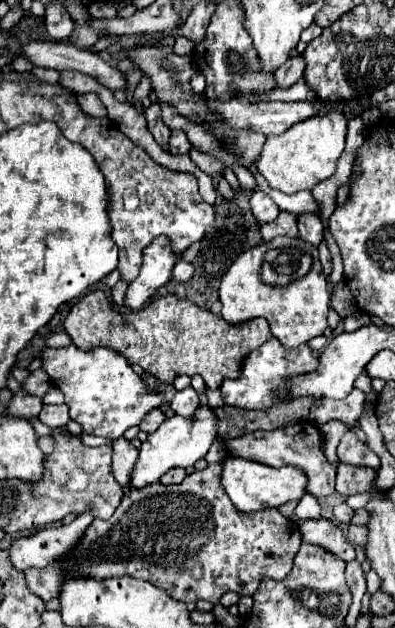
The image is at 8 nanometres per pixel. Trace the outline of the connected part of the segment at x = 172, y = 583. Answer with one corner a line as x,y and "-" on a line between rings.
222,461
208,465
204,471
194,471
192,475
186,475
180,485
166,487
162,483
156,483
154,487
144,487
142,491
126,493
114,515
106,521
96,519
86,529
80,543
64,559
58,559
44,569
24,571
30,591
36,591
38,597
50,601
60,595
62,583
72,577
110,579
130,575
136,579
146,579
156,587
162,587
176,601
196,603
204,599
216,605
220,597
228,591
234,591
238,595
254,595
264,577
282,581
290,573
292,561
302,543
298,525
282,517
278,509
258,511
254,515
238,511
222,487
220,475

